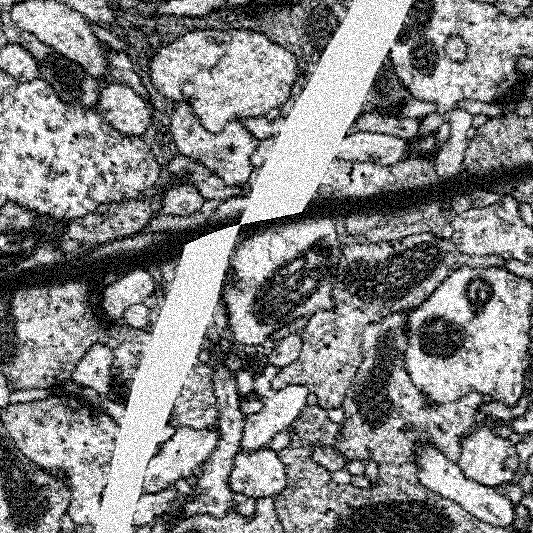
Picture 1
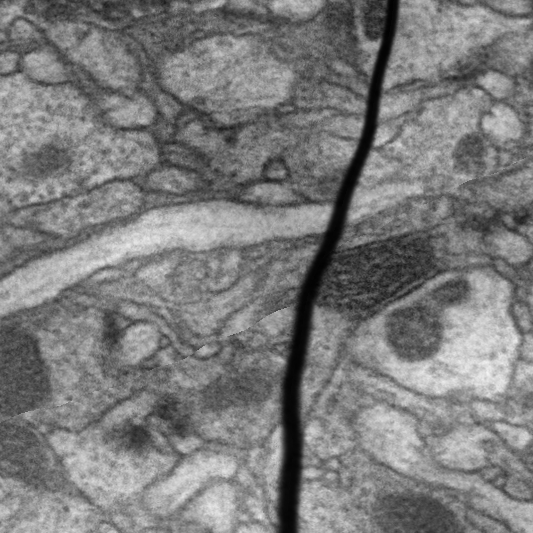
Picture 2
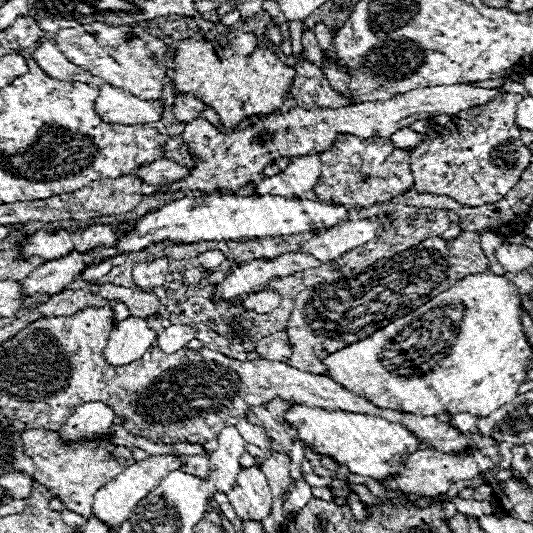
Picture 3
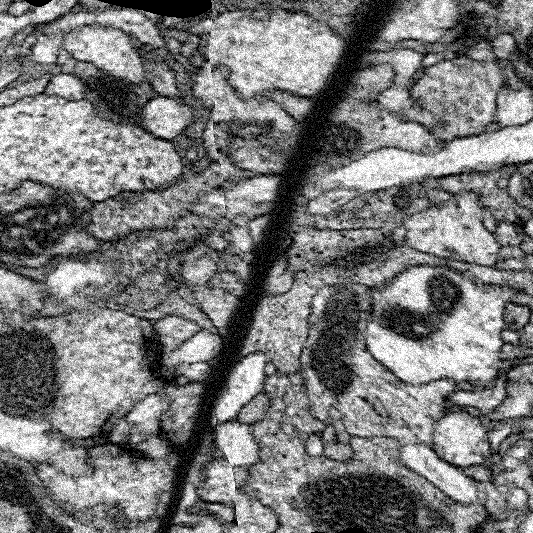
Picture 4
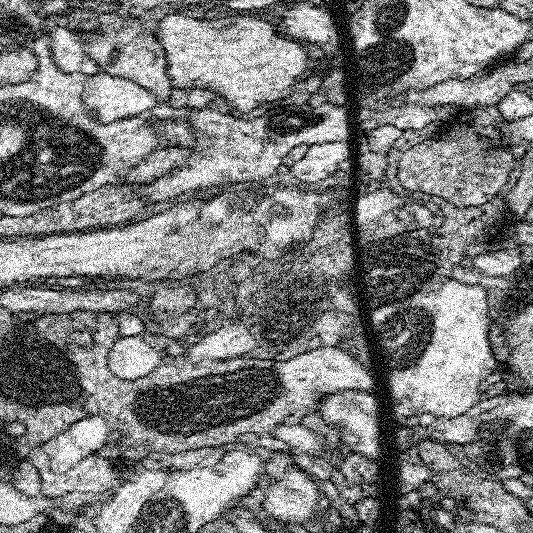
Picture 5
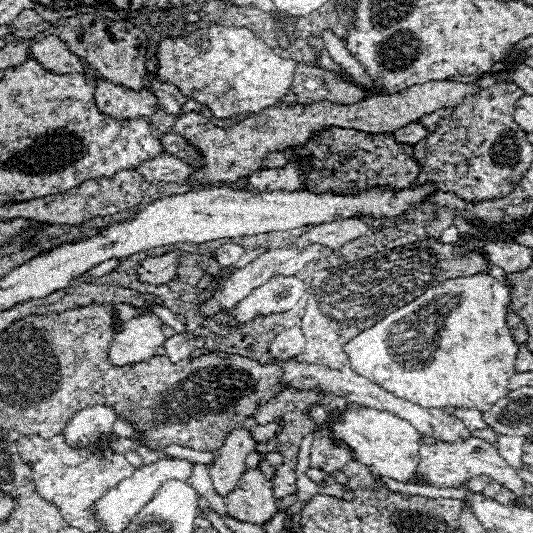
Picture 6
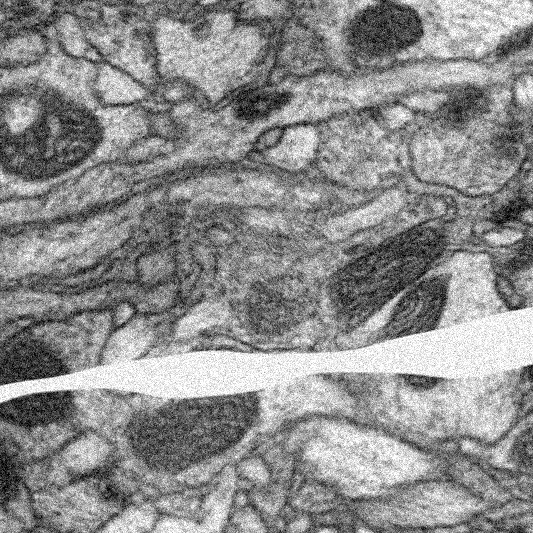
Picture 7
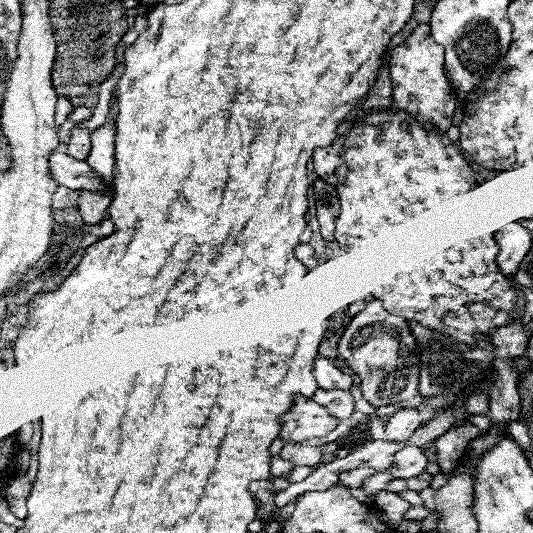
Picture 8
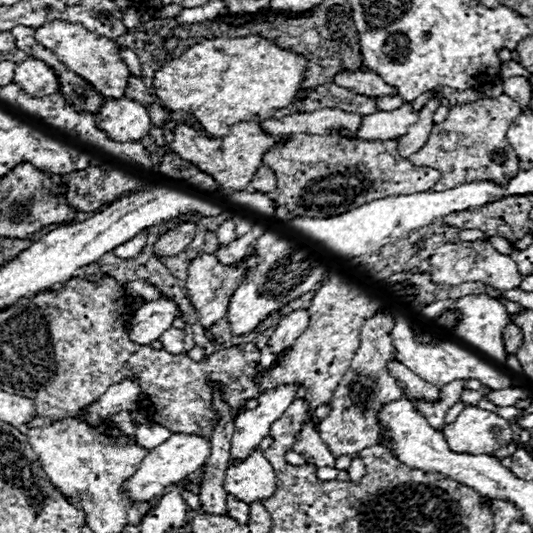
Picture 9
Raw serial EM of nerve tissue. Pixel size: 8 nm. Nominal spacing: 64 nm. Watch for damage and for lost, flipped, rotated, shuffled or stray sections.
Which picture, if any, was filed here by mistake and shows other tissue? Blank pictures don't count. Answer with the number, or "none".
8

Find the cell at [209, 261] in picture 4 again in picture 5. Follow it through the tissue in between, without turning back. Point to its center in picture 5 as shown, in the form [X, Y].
[169, 304]

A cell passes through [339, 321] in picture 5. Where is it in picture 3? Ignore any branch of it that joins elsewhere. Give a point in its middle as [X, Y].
[277, 348]

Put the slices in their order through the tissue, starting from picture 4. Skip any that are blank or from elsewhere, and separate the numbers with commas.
4, 1, 9, 2, 6, 3, 7, 5

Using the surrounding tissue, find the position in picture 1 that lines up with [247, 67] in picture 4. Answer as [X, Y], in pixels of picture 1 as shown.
[210, 92]

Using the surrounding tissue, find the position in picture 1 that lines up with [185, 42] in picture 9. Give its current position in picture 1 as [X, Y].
[174, 29]

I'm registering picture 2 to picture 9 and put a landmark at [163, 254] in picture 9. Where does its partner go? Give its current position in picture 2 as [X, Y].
[149, 277]

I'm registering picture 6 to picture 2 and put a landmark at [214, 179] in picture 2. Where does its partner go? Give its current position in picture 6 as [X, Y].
[213, 168]

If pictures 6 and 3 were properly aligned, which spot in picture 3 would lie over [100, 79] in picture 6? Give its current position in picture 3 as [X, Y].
[107, 86]

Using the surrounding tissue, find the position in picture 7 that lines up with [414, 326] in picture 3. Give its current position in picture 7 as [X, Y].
[412, 296]

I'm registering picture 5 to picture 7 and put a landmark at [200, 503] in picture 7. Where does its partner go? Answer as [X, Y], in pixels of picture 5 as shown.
[222, 458]

